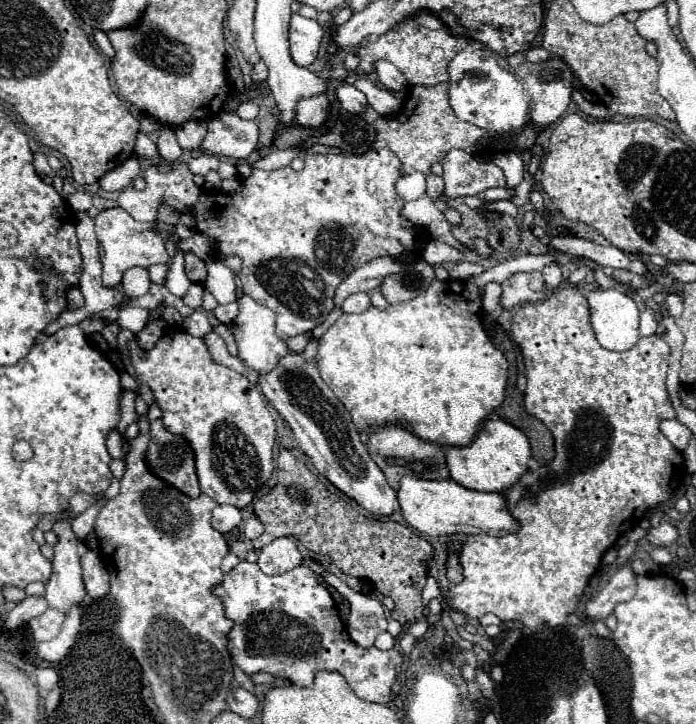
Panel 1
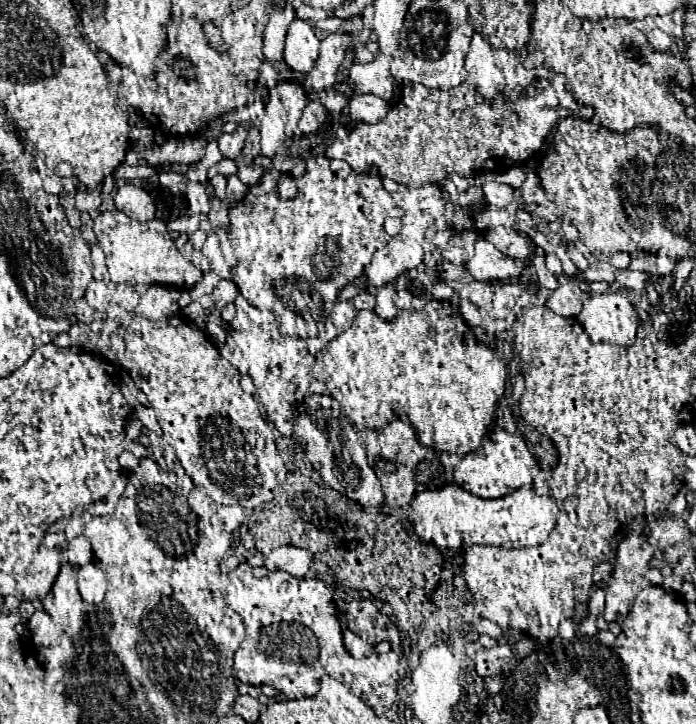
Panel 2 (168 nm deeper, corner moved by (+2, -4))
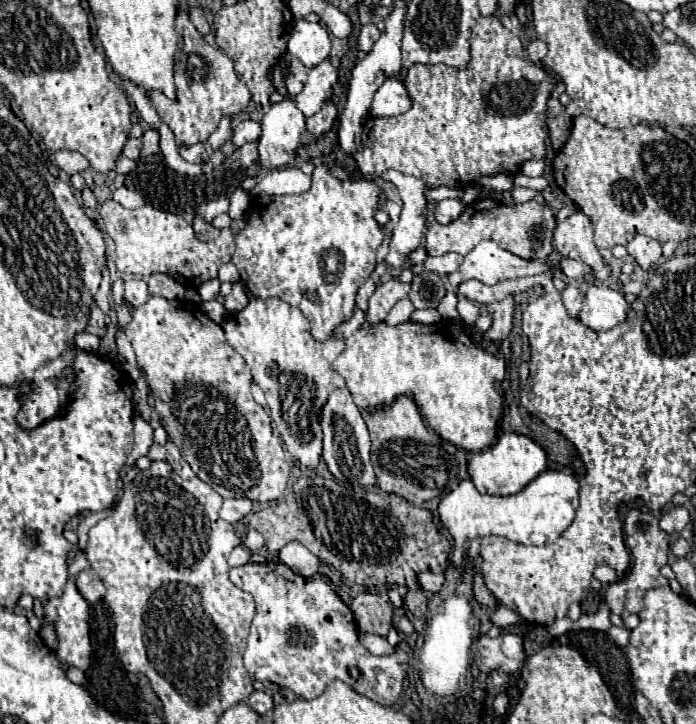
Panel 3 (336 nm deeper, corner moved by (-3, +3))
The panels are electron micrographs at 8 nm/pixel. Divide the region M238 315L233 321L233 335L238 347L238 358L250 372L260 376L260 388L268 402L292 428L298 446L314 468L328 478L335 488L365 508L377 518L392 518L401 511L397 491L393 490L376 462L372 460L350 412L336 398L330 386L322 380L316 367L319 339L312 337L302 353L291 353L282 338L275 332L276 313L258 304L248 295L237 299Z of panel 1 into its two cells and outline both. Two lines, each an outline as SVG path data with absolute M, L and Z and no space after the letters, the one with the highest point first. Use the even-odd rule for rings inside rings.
M243 295L237 299L238 315L233 321L233 335L238 347L238 358L244 362L244 365L250 372L259 375L267 375L279 363L283 356L291 353L288 346L282 338L275 332L276 313L272 309L258 304L248 295Z
M312 337L302 353L283 356L271 372L259 375L260 388L268 402L288 422L306 459L312 460L322 477L326 476L335 488L355 501L358 508L365 508L377 518L392 518L394 516L390 514L401 511L397 491L391 488L386 476L372 460L350 412L320 377L315 362L318 348L319 339Z

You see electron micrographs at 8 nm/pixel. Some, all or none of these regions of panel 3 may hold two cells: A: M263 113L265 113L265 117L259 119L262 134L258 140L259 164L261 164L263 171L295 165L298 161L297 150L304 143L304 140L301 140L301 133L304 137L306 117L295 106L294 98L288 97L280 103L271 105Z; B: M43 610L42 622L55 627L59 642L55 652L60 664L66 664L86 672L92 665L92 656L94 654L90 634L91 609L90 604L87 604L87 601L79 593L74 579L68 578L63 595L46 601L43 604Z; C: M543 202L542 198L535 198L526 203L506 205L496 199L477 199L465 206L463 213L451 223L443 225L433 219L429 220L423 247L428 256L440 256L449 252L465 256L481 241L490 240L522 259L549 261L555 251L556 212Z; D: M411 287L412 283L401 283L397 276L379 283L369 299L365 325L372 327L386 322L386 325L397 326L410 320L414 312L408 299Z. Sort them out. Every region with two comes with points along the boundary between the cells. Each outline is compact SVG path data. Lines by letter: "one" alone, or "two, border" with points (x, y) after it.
A: one
B: one
C: one
D: two, border (407, 299), (401, 299), (386, 314), (385, 321)

